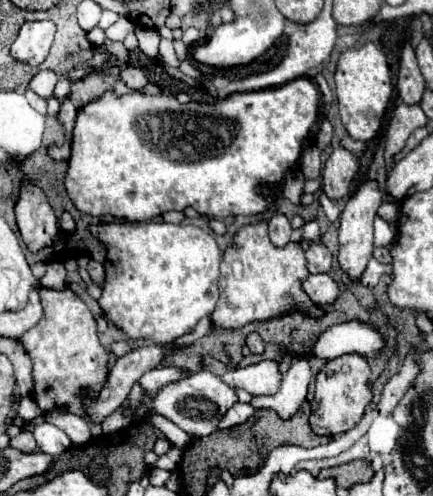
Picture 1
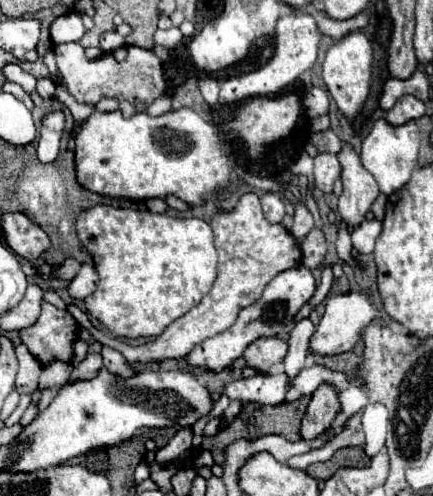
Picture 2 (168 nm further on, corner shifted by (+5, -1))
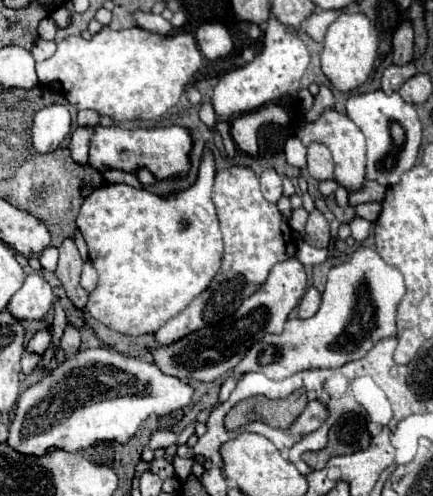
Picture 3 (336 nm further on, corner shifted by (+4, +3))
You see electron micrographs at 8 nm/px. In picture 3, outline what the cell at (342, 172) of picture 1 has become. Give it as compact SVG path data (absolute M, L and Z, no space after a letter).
M310 143L306 159L308 159L306 169L308 169L310 177L314 177L316 181L332 179L332 175L334 175L334 163L332 163L332 155L330 155L328 147L324 147L320 143Z

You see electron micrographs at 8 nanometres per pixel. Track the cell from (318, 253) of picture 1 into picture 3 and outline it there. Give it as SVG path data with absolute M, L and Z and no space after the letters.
M318 209L310 211L310 217L306 221L304 241L314 245L314 247L328 247L328 243L330 243L330 223L322 215L322 211L318 211Z

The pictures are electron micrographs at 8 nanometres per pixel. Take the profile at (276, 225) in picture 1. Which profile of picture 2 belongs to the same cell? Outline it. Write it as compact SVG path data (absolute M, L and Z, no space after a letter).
M265 193L261 197L261 205L263 205L263 213L269 223L273 223L273 225L281 223L281 219L285 217L285 205L283 205L283 199L279 193Z

